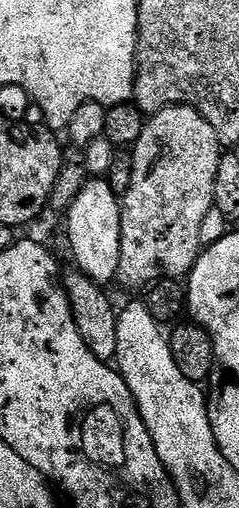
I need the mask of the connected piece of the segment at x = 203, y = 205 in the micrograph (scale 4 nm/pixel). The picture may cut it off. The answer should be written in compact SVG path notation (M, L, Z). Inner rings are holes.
M166 107L144 122L141 137L137 137L130 157L133 161L133 181L121 196L123 212L118 286L146 289L159 279L182 280L191 274L200 257L203 247L201 225L215 206L213 184L217 182L217 165L221 158L217 133L195 107Z

